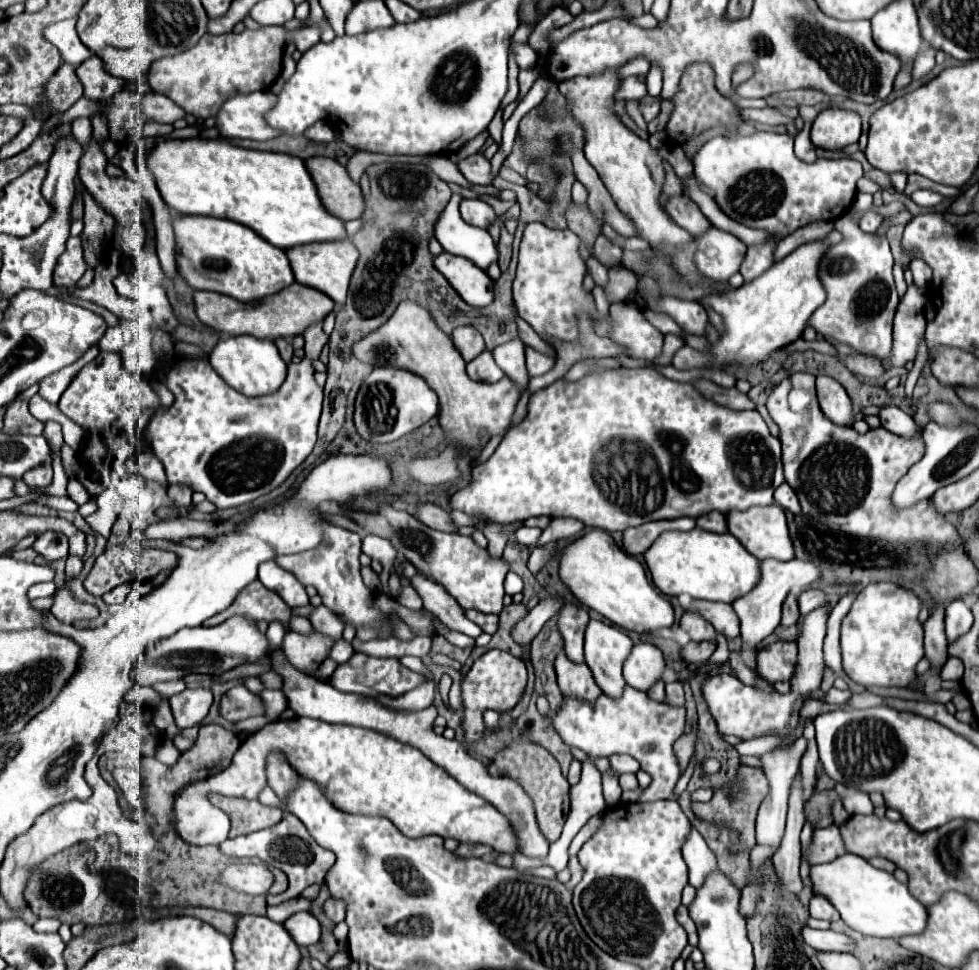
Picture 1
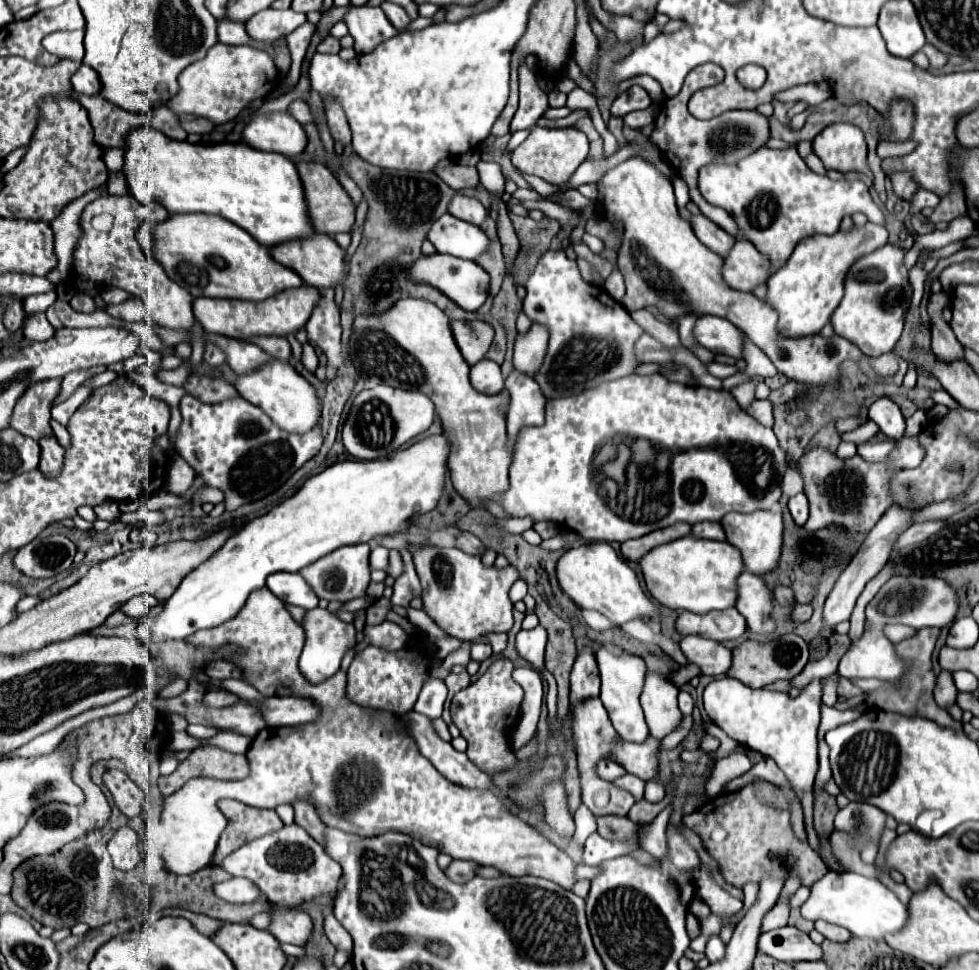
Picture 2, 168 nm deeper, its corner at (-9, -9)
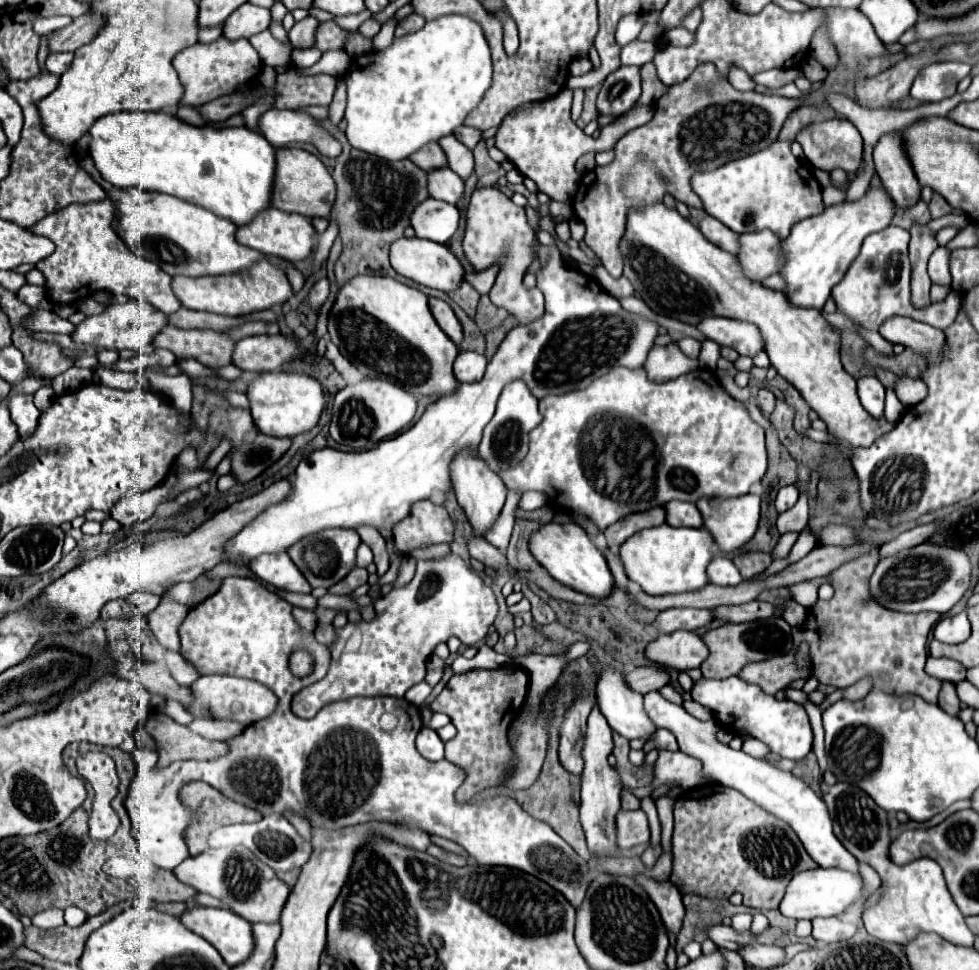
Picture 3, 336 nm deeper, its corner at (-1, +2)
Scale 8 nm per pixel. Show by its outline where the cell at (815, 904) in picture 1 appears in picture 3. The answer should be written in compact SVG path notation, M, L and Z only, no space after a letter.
M855 904L855 908L849 908L847 912L843 912L843 916L815 918L813 920L813 938L819 942L827 942L827 944L849 940L859 928L861 906L863 904Z

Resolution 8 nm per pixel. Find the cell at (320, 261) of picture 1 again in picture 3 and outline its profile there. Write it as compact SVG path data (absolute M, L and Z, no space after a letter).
M271 208L271 212L267 212L267 216L259 216L259 220L255 220L255 224L247 224L247 228L239 228L237 240L243 246L259 250L267 256L279 256L279 258L295 264L295 262L305 260L313 252L313 248L315 248L315 228L313 228L311 218L307 218L307 216L287 214L283 210Z

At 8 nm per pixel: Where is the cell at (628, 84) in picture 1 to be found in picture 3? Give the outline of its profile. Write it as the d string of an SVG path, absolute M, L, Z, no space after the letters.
M621 66L607 76L597 98L599 114L621 116L631 110L641 96L641 78L637 66Z

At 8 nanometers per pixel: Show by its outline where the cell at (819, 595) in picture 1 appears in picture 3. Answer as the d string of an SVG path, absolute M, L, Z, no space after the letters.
M747 602L741 606L723 606L723 608L715 608L715 612L719 612L717 618L727 618L729 622L753 622L753 620L763 620L763 618L771 618L775 614L777 606L771 602Z

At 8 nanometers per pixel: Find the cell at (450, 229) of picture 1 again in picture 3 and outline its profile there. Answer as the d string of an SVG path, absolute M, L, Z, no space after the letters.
M429 198L411 214L411 226L419 238L447 244L459 228L459 210L457 206Z

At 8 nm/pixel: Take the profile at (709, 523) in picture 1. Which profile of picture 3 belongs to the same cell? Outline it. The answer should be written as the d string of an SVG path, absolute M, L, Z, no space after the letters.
M671 500L671 504L667 504L667 524L669 526L701 528L703 526L703 518L701 518L701 512L697 510L695 504Z

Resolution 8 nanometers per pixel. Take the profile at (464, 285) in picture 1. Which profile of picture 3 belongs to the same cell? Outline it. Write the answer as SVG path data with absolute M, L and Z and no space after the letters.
M403 238L403 240L397 240L395 244L391 244L391 266L397 274L401 274L421 286L435 288L441 292L457 290L465 280L465 268L457 260L457 256L449 250L449 246L435 244L431 240L421 240L421 238Z

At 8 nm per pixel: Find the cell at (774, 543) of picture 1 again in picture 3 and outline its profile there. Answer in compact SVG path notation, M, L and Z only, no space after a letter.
M757 494L737 496L731 500L699 500L697 508L703 516L703 526L713 534L719 550L725 554L737 552L741 546L745 546L755 536L755 532L759 528L761 496L757 496Z

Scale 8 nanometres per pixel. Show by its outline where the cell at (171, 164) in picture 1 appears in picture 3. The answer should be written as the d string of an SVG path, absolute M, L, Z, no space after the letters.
M115 112L115 114L107 114L103 118L99 118L91 130L91 156L95 160L95 166L97 170L101 172L101 176L111 182L115 188L131 188L131 186L137 186L141 190L147 190L147 192L163 192L163 194L171 194L171 196L177 196L177 198L183 198L187 202L193 202L197 206L203 206L211 212L215 212L217 216L221 218L227 218L231 222L235 222L237 226L245 226L249 224L259 212L263 212L265 208L271 208L271 198L273 198L273 182L275 182L275 148L259 134L259 132L253 132L245 126L241 128L211 128L211 126L189 126L185 122L181 122L177 116L167 116L167 112Z

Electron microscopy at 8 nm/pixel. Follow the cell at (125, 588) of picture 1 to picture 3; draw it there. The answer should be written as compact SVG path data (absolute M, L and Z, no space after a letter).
M135 592L135 594L127 596L127 602L133 604L143 616L147 616L151 610L155 610L157 604L159 604L159 600L161 600L159 596L149 594L149 592Z

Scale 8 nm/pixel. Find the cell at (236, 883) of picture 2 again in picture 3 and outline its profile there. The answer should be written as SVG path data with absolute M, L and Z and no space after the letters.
M209 848L207 852L199 854L199 856L189 856L173 872L181 882L197 888L199 892L211 894L211 896L227 902L235 914L243 916L251 924L279 922L285 902L291 894L289 886L285 882L281 882L275 876L275 872L271 872L271 868L267 868L267 864L263 864L261 860L255 860L255 856L251 856L251 852L247 852L247 848L233 848L233 850Z

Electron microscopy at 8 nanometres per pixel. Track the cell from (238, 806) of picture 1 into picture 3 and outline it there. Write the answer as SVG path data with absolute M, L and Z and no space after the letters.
M191 782L191 784L187 784L187 786L183 788L183 792L181 792L181 798L183 798L185 804L195 806L195 808L199 810L195 824L193 824L193 826L187 830L187 834L185 834L185 840L187 840L187 846L189 846L189 854L191 854L191 856L197 856L197 854L201 854L201 852L207 850L207 838L209 838L209 834L211 834L213 830L217 830L217 828L221 828L221 826L227 826L227 824L257 822L257 820L263 818L261 812L257 812L257 810L253 810L253 808L249 808L249 806L245 806L245 804L239 804L239 802L227 798L225 794L221 794L219 790L215 790L213 786L205 784L205 782Z

